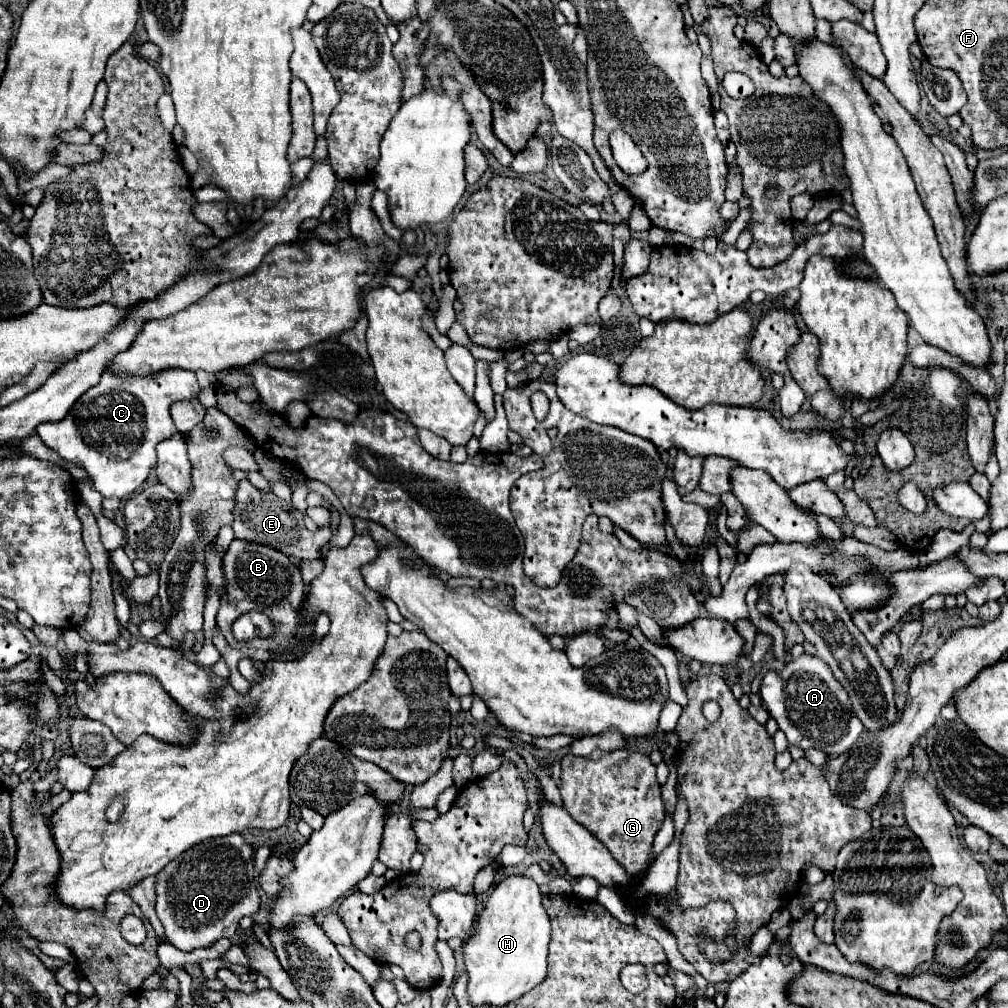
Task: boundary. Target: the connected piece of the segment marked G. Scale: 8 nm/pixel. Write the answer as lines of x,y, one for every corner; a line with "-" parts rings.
618,749
618,751
594,751
588,757
574,757
564,755
562,757
562,787
560,795
564,801
564,809
570,813
570,817
584,825
594,837
598,837
612,853
612,857
628,871
628,873
644,873
644,865
650,857
654,835
660,831
662,821
666,817
664,805
660,799
660,785
656,781
656,767
646,755
640,755
636,751

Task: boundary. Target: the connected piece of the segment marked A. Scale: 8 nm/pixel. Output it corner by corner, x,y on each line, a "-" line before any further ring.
810,653
792,659
782,671
768,671
762,679
760,693
766,709
786,733
790,745
804,751
814,747
828,755
842,755
850,745
854,745
862,731
862,723
852,715
846,689
834,679
830,667

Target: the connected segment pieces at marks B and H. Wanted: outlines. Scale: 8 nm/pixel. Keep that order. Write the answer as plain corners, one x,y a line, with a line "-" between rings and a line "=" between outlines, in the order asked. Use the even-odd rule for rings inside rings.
234,539
224,557
224,573
226,573
226,581
228,581
228,599
222,601
220,611
216,615
216,623
222,629
226,641
238,649
244,649
244,647
276,649
276,647
288,645
294,639
296,631
300,629
300,601
304,599
304,589
306,589
298,567
284,553
280,553
272,547
-
246,611
266,613
270,617
272,625
276,625
274,635
270,635
266,639
256,637
252,641
236,641
230,627
232,627
234,619
-
288,625
290,625
290,629
286,629
=
518,873
508,875
502,883
494,885
474,933
464,943
470,1003
474,1007
484,1003
502,1007
536,987
546,977
550,937
552,925
542,905
542,891
536,881

